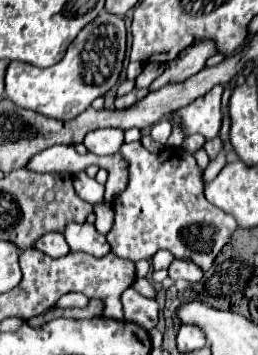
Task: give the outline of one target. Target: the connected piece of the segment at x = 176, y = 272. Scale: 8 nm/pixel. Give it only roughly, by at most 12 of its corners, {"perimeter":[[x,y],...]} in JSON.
{"perimeter":[[172,261],[170,279],[190,283],[202,279],[202,269],[190,261]]}

